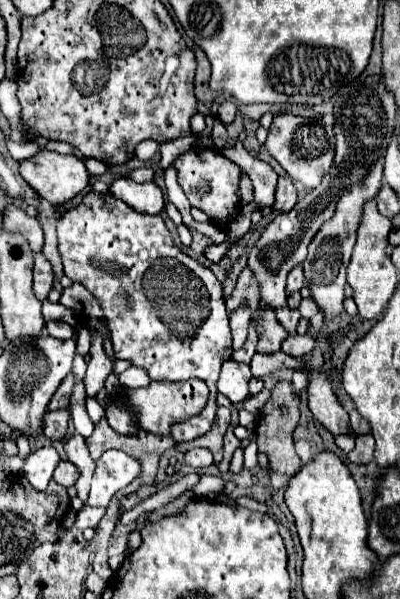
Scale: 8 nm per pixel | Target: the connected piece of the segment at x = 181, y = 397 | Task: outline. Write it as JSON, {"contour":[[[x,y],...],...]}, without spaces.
{"contour":[[[190,379],[184,383],[150,383],[144,389],[130,389],[124,401],[136,409],[138,423],[144,431],[156,435],[168,435],[172,423],[188,419],[190,415],[194,417],[204,409],[208,401],[208,387],[198,379]]]}

